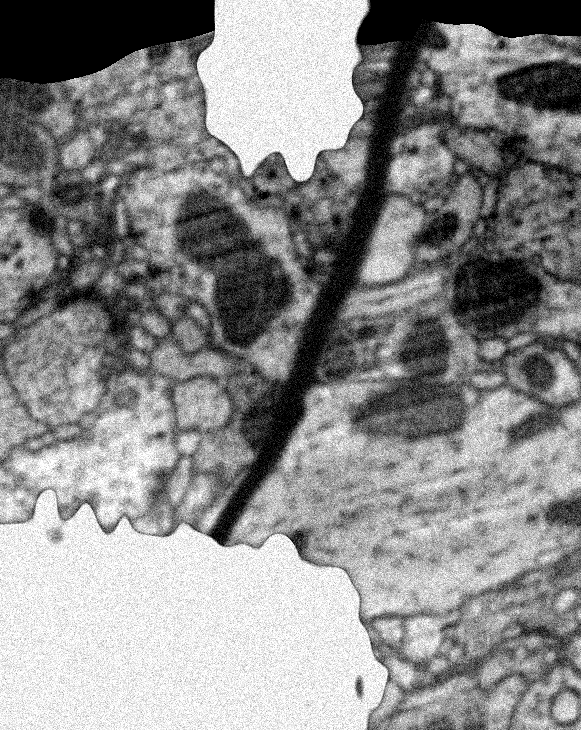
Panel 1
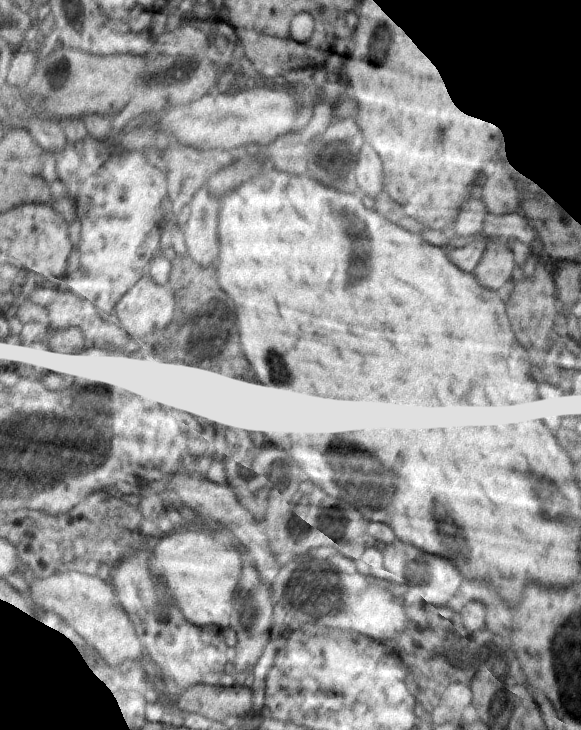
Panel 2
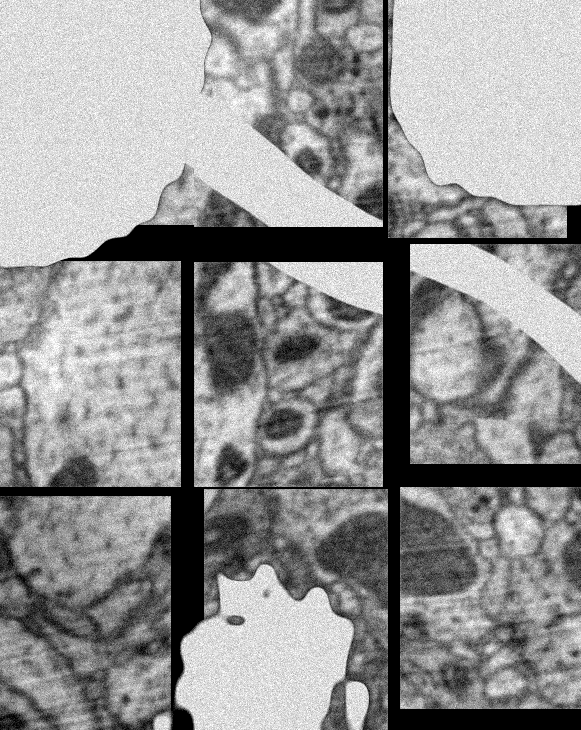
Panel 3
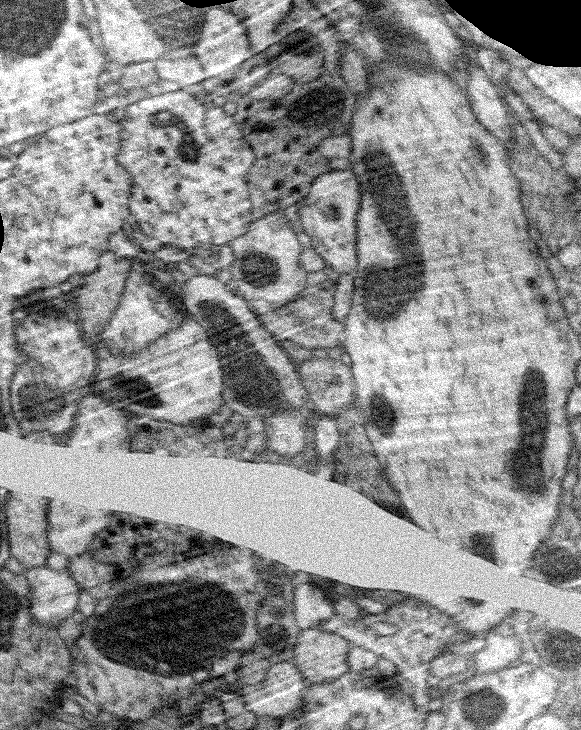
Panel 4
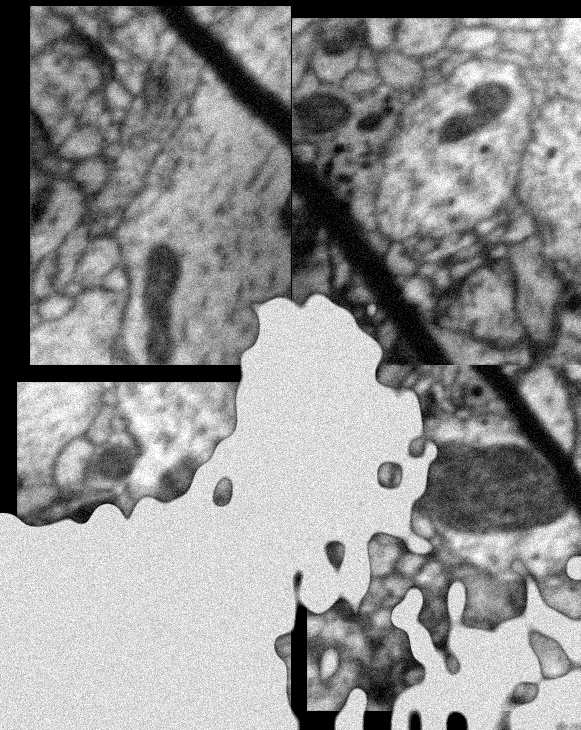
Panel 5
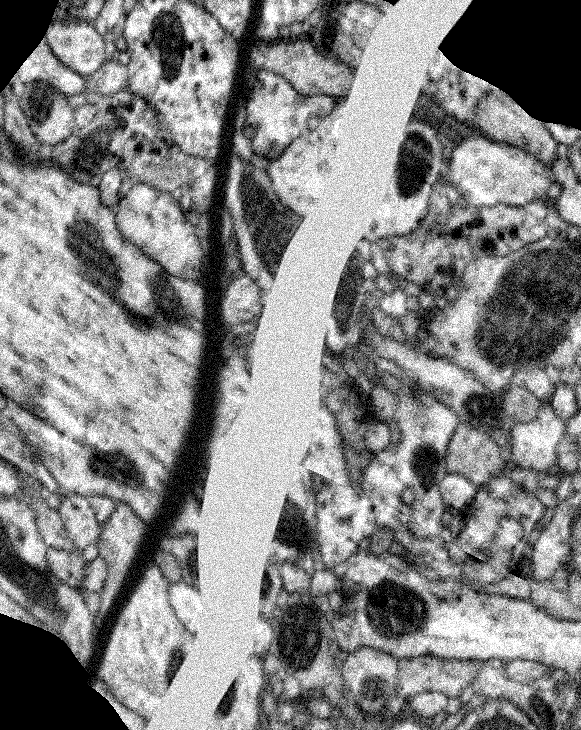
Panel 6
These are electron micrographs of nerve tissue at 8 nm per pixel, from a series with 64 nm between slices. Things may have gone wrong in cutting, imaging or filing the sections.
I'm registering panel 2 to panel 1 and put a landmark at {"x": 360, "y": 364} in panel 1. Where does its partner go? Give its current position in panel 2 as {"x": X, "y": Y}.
{"x": 294, "y": 483}

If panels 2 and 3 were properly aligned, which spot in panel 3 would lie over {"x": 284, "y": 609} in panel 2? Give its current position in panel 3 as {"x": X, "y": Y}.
{"x": 402, "y": 227}

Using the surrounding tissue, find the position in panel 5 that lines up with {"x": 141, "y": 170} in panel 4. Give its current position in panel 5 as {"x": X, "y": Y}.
{"x": 502, "y": 147}

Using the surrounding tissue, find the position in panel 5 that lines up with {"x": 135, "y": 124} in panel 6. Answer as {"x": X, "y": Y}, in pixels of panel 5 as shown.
{"x": 378, "y": 138}

